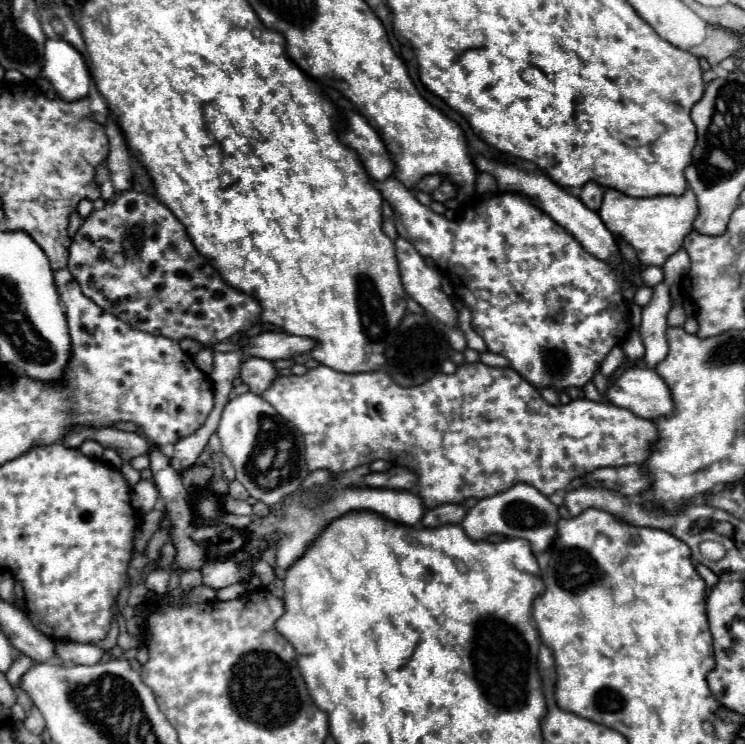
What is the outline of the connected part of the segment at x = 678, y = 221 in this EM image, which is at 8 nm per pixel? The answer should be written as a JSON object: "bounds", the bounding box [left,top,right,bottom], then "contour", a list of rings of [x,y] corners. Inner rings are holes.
{"bounds":[598,188,698,266],"contour":[[[608,188],[604,194],[604,202],[598,210],[606,228],[628,242],[642,264],[646,266],[662,266],[668,256],[682,248],[684,238],[692,230],[692,222],[696,218],[698,204],[696,196],[690,188],[686,188],[680,196],[652,196],[652,198],[632,198],[620,190]]]}

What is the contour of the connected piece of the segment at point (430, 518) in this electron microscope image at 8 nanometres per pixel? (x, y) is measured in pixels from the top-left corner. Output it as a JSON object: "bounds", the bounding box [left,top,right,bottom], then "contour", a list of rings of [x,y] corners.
{"bounds":[422,504,466,528],"contour":[[[440,504],[436,508],[426,510],[422,518],[422,526],[426,528],[436,528],[442,524],[460,524],[466,516],[466,508],[462,504]]]}

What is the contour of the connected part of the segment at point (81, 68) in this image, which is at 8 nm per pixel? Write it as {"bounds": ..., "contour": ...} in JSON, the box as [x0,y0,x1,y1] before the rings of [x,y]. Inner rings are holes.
{"bounds":[40,38,90,100],"contour":[[[60,38],[46,42],[44,72],[40,72],[40,74],[42,74],[42,78],[46,78],[54,86],[56,94],[62,100],[82,100],[90,92],[90,72],[86,68],[84,58],[80,56],[80,52],[76,48],[72,48],[68,42],[64,42]]]}

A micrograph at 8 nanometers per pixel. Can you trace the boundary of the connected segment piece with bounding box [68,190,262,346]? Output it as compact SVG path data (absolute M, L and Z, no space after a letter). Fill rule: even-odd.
M128 190L124 194L116 194L104 202L104 208L92 210L90 216L84 218L76 238L72 238L68 248L68 270L80 284L84 296L132 328L148 334L160 334L172 340L192 338L202 346L214 346L242 334L260 322L260 302L246 292L226 284L220 272L196 252L180 220L154 196L144 196L144 192ZM114 254L124 256L122 266L114 266Z

